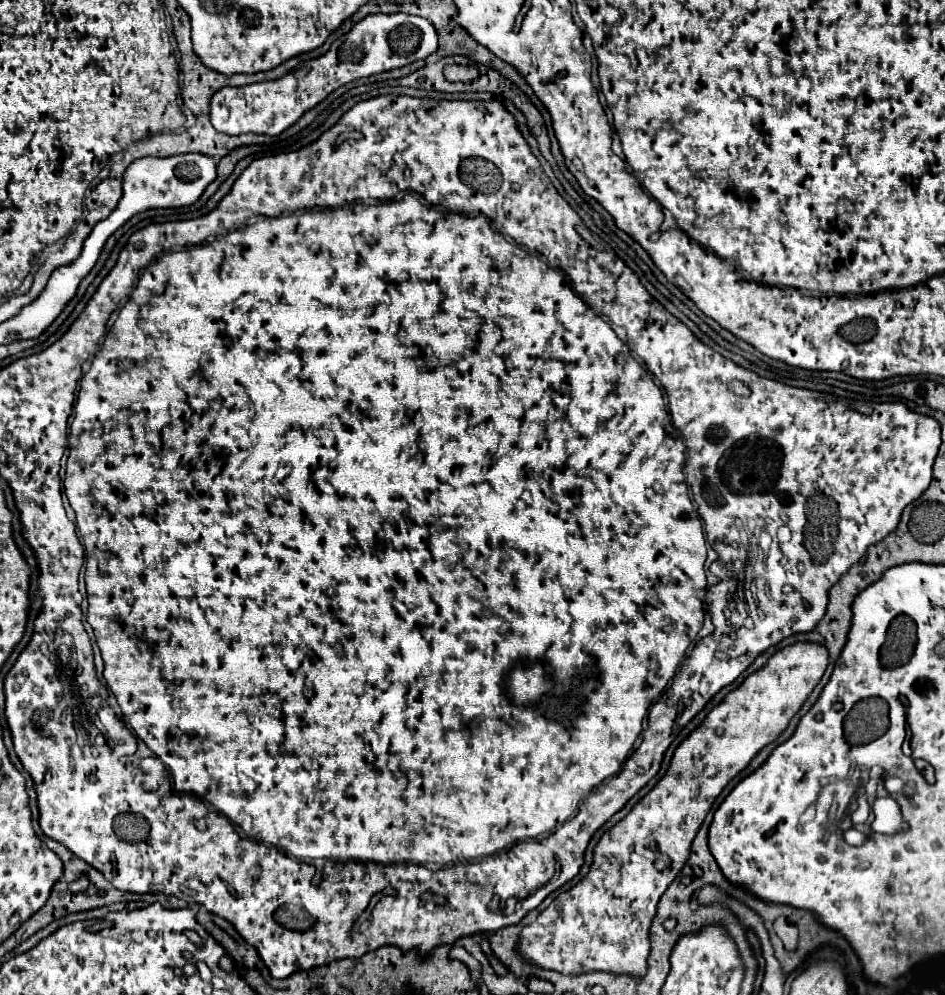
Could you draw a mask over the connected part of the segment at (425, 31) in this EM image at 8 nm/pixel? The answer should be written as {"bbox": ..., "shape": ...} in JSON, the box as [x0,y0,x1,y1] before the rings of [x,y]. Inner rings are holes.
{"bbox":[211,13,437,135],"shape":[[[407,13],[367,15],[353,25],[349,33],[335,39],[325,55],[313,59],[311,63],[299,65],[281,79],[251,83],[245,87],[221,87],[211,97],[211,123],[217,131],[227,135],[279,135],[337,87],[361,77],[427,59],[437,51],[437,47],[437,29],[423,17]]]}

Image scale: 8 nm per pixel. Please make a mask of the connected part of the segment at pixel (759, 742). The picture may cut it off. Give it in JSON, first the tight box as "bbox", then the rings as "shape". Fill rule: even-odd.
{"bbox":[519,643,827,977],"shape":[[[795,643],[775,653],[763,669],[749,675],[735,691],[731,691],[717,707],[709,711],[699,729],[695,729],[673,753],[671,765],[661,781],[649,791],[625,819],[603,833],[599,839],[589,873],[581,883],[569,891],[557,895],[551,905],[537,917],[535,923],[521,931],[519,953],[545,969],[555,969],[563,975],[577,975],[589,971],[611,971],[627,973],[633,977],[645,975],[649,955],[649,927],[655,917],[659,897],[665,893],[669,883],[677,877],[685,865],[691,849],[691,841],[697,835],[705,815],[723,787],[749,765],[749,761],[769,743],[773,743],[787,727],[789,719],[805,703],[813,687],[819,683],[827,667],[825,647],[817,643]],[[661,859],[669,859],[667,867],[659,867]]]}

